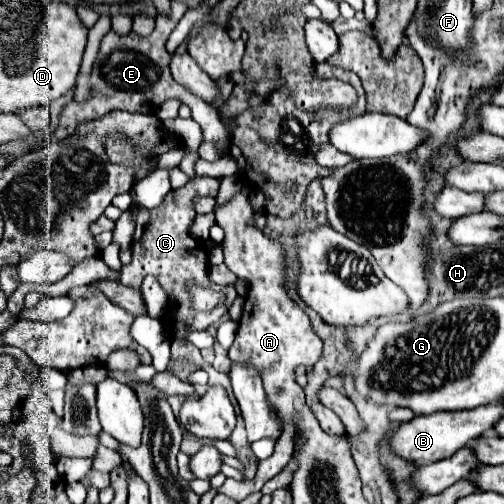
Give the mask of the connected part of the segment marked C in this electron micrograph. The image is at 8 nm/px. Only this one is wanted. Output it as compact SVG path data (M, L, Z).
M196 176L190 184L170 190L164 202L158 208L144 210L136 202L132 202L132 218L136 222L136 234L132 240L132 262L122 268L120 282L140 288L142 278L146 274L154 274L160 284L166 288L166 292L174 292L176 300L180 302L180 308L170 310L192 310L190 308L190 296L186 290L186 282L194 280L200 286L210 286L208 278L208 256L204 252L204 246L198 244L194 236L190 236L190 226L194 222L194 196L216 196L220 188L218 178L200 178Z

